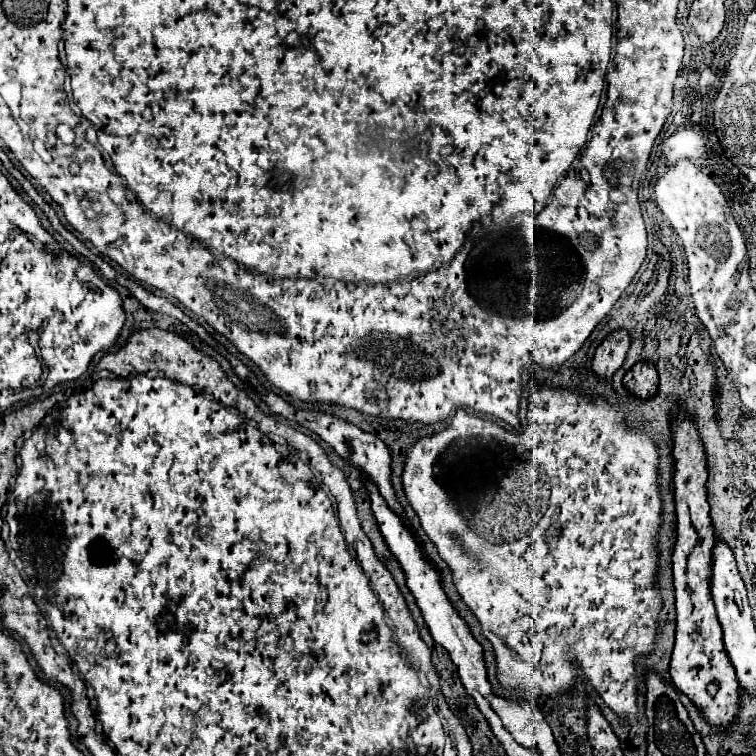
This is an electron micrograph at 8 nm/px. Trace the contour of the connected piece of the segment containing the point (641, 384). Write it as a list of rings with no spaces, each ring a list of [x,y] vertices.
[[[637,363],[637,365],[633,365],[623,377],[623,387],[635,399],[641,399],[641,401],[651,399],[657,393],[657,387],[659,387],[657,369],[651,363]]]

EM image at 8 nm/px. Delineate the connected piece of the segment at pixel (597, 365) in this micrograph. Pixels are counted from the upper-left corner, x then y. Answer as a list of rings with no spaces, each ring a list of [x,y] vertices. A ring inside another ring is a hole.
[[[615,331],[611,333],[595,351],[593,357],[593,373],[597,379],[611,381],[615,371],[623,365],[625,353],[629,349],[629,333],[627,331]]]

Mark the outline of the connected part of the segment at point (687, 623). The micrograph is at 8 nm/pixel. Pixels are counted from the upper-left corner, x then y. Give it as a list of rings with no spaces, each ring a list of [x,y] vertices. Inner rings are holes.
[[[681,411],[675,413],[675,511],[677,511],[677,543],[673,553],[675,577],[675,607],[677,607],[677,637],[669,665],[673,685],[685,693],[713,727],[727,727],[737,715],[739,685],[735,667],[723,649],[721,625],[717,621],[715,605],[711,601],[711,549],[715,543],[713,525],[709,519],[709,503],[705,493],[707,465],[699,435]]]

